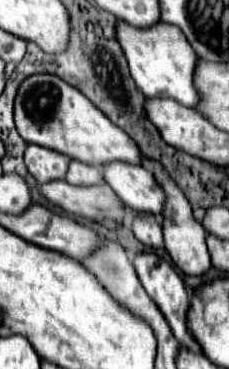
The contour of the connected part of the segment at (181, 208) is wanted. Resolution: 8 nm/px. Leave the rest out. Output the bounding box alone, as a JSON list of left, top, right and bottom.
[142,159,212,277]

